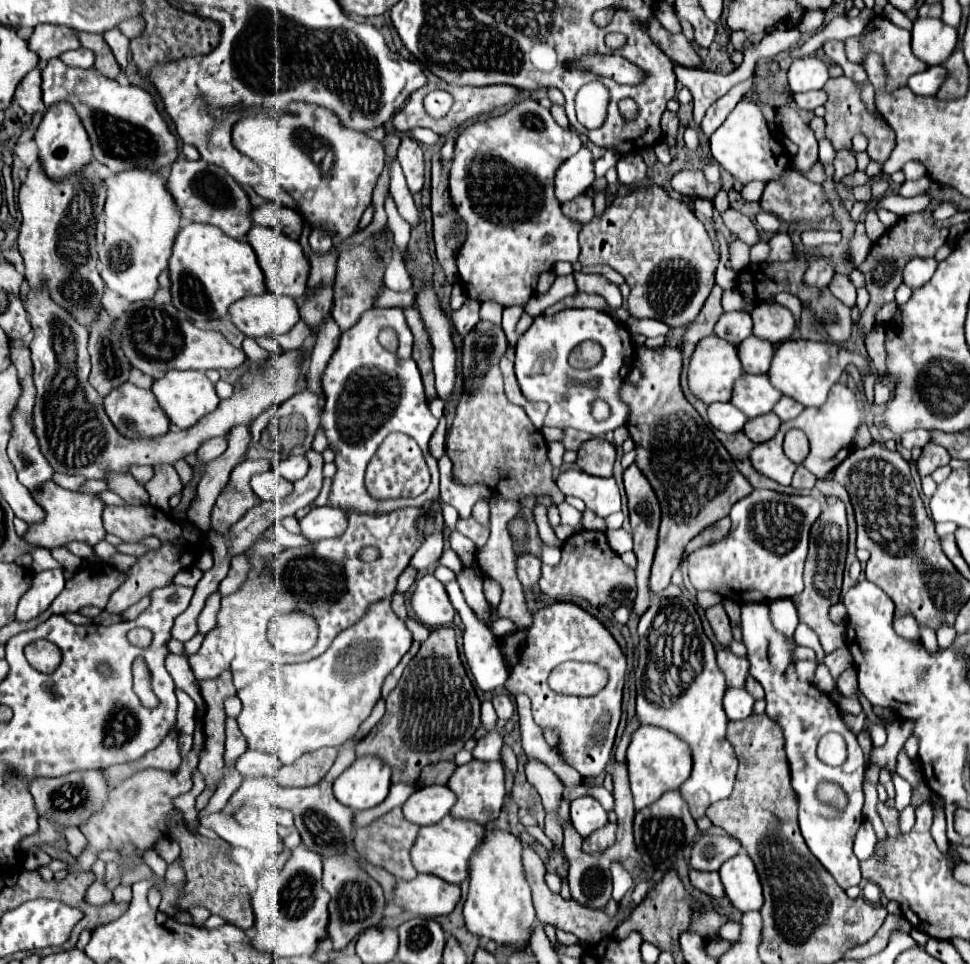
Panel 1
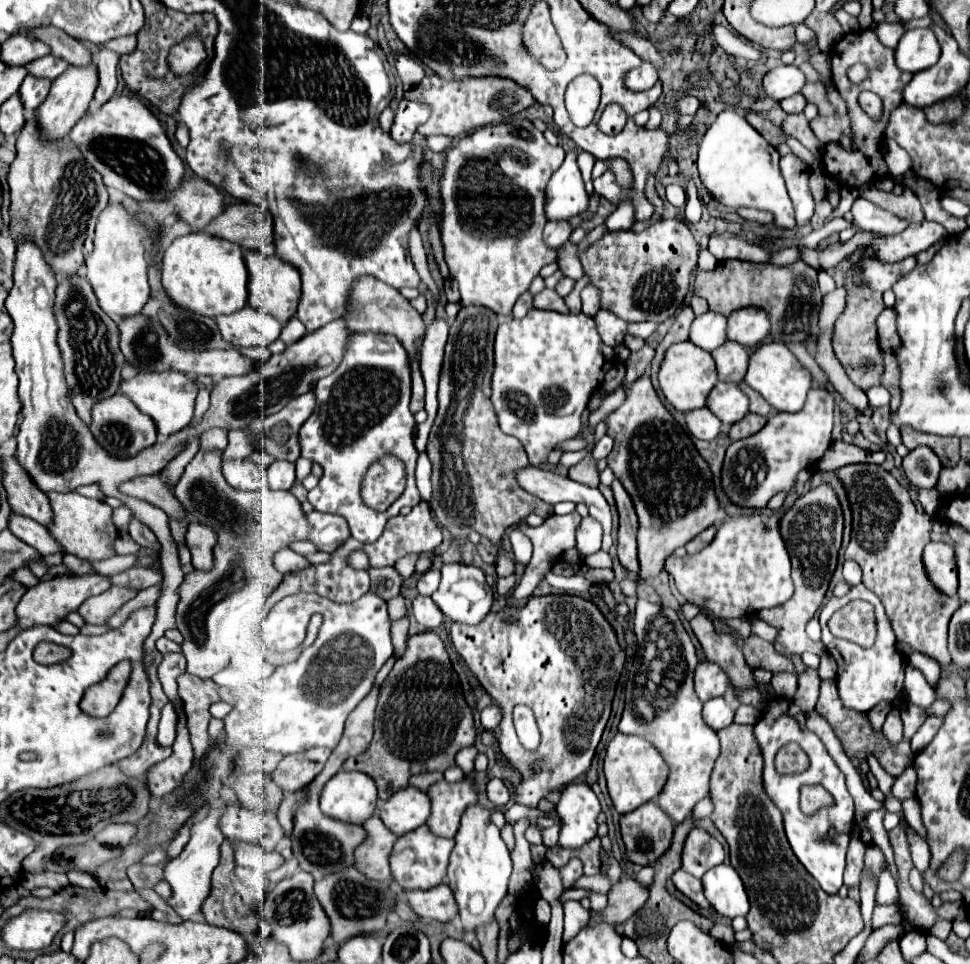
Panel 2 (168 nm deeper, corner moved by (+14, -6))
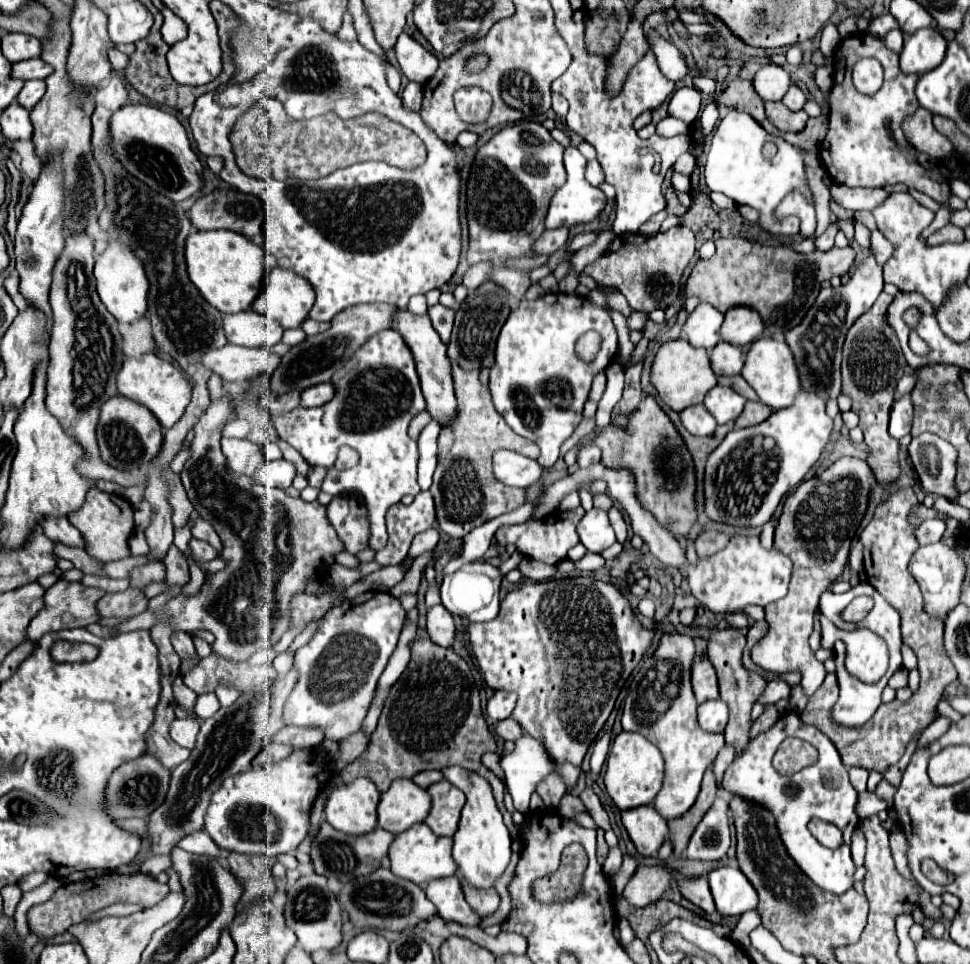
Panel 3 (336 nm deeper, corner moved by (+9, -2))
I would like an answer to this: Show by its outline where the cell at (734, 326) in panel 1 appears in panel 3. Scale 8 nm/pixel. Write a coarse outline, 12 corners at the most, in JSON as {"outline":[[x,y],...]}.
{"outline":[[700,304],[684,324],[692,346],[712,350],[724,314]]}

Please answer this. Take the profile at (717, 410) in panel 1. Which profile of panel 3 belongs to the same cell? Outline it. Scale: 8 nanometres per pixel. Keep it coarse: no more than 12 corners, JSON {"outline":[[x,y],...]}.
{"outline":[[704,404],[680,412],[694,436],[712,436],[718,426]]}

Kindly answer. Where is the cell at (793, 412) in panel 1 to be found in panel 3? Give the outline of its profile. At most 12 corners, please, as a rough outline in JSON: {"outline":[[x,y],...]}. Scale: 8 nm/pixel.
{"outline":[[742,376],[718,378],[720,384],[734,388],[748,400],[758,400],[758,394]]}

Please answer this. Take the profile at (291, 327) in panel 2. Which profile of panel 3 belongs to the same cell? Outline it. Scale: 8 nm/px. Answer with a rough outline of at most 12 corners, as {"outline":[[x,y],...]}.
{"outline":[[306,318],[300,328],[306,336],[324,332],[330,324],[318,324],[316,320]]}

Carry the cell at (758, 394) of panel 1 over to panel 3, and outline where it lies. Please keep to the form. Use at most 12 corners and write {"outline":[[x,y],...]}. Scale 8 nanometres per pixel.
{"outline":[[714,386],[704,406],[718,424],[742,414],[744,396],[732,388]]}

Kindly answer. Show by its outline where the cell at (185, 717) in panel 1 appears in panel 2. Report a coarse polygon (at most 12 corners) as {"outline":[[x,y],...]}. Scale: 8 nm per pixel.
{"outline":[[173,704],[161,712],[159,736],[161,746],[173,746],[177,714]]}

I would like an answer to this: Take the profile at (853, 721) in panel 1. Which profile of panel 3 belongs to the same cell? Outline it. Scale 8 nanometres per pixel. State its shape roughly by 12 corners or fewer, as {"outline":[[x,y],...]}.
{"outline":[[852,767],[849,778],[860,793],[867,789],[869,772]]}

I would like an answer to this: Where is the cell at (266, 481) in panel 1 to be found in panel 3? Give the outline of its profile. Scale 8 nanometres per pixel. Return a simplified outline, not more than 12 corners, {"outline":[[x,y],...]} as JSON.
{"outline":[[222,438],[228,468],[244,476],[266,462],[260,446]]}

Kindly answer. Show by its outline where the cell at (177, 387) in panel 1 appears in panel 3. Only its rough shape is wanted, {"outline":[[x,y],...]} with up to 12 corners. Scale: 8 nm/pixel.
{"outline":[[154,352],[124,360],[118,392],[168,430],[192,382]]}

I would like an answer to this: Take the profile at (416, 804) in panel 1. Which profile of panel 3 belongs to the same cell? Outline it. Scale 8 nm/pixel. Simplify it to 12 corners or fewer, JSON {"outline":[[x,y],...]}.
{"outline":[[394,780],[378,804],[378,824],[404,832],[432,808],[412,780]]}

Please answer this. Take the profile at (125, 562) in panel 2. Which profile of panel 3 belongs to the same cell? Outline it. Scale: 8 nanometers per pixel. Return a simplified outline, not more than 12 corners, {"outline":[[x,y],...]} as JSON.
{"outline":[[150,560],[130,572],[130,586],[142,588],[148,582],[162,582],[166,568]]}

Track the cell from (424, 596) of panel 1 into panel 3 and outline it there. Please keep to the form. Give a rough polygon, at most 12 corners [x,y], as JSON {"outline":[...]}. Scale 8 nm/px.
{"outline":[[442,604],[428,608],[428,634],[444,648],[454,640],[454,618]]}

